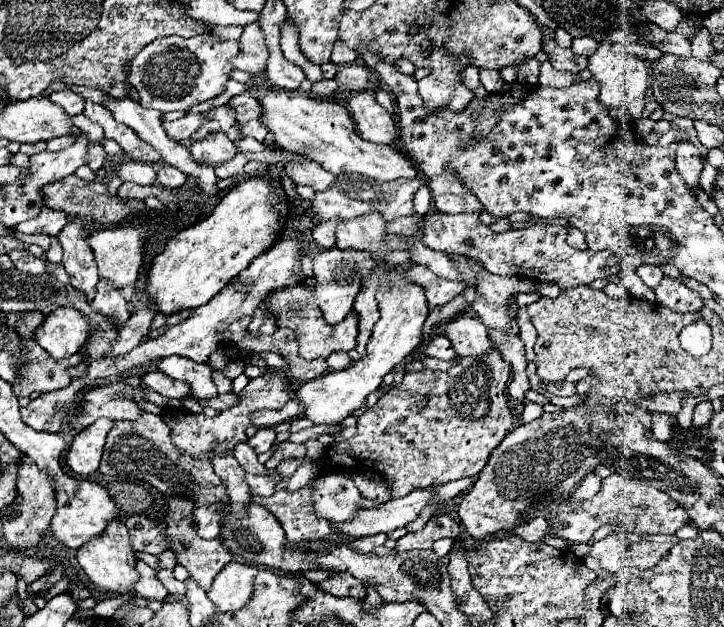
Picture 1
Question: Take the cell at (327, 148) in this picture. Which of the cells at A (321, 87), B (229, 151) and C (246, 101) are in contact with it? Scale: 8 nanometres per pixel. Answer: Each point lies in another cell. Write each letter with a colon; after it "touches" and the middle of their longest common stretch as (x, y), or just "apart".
A: touches (318, 98)
B: apart
C: touches (258, 101)

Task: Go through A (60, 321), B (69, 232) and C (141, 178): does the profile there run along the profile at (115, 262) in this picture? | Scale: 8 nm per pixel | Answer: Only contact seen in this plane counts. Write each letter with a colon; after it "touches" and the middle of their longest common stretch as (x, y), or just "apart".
A: apart
B: touches (92, 254)
C: apart

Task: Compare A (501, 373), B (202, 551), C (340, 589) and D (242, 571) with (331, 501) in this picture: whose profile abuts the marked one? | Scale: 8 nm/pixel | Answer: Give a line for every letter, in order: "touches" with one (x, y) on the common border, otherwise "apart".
A: touches (337, 470)
B: apart
C: apart
D: apart

